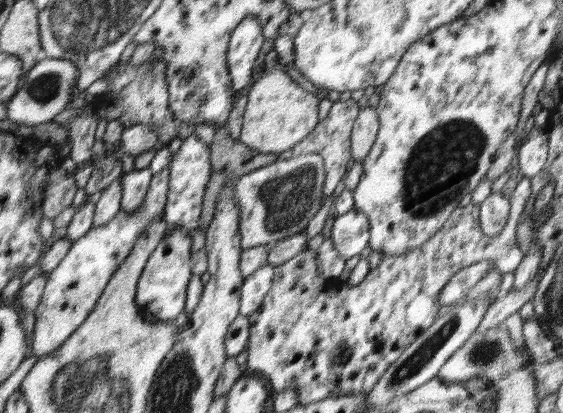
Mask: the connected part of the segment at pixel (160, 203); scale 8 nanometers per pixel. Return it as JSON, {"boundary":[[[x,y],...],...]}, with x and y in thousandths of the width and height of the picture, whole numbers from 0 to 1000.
{"boundary":[[[300,402],[270,431],[256,496],[233,516],[213,506],[187,545],[163,552],[131,584],[117,620],[83,668],[75,722],[62,755],[59,857],[69,867],[99,847],[153,775],[172,741],[188,690],[234,610],[259,547],[290,518],[300,470]]]}

